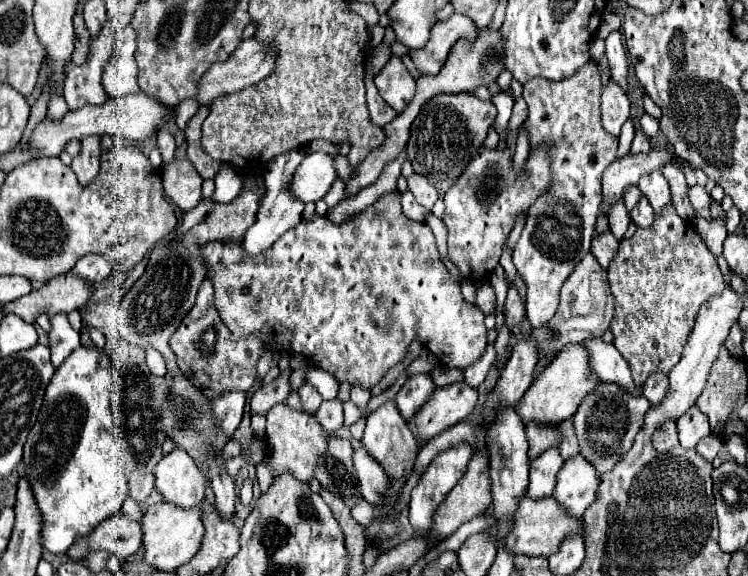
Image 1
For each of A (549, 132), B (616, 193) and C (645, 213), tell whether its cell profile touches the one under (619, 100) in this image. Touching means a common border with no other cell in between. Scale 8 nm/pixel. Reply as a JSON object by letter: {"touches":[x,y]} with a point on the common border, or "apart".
{"A":{"touches":[600,117]},"B":"apart","C":"apart"}

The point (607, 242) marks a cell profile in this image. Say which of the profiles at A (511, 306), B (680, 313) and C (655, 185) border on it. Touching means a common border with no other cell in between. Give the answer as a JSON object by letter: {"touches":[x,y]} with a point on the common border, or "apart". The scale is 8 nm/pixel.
{"A":"apart","B":{"touches":[616,255]},"C":"apart"}

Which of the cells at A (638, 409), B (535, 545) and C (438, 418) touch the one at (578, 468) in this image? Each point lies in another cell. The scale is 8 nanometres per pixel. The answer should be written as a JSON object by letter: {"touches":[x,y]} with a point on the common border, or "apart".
{"A":{"touches":[591,462]},"B":{"touches":[564,507]},"C":"apart"}

